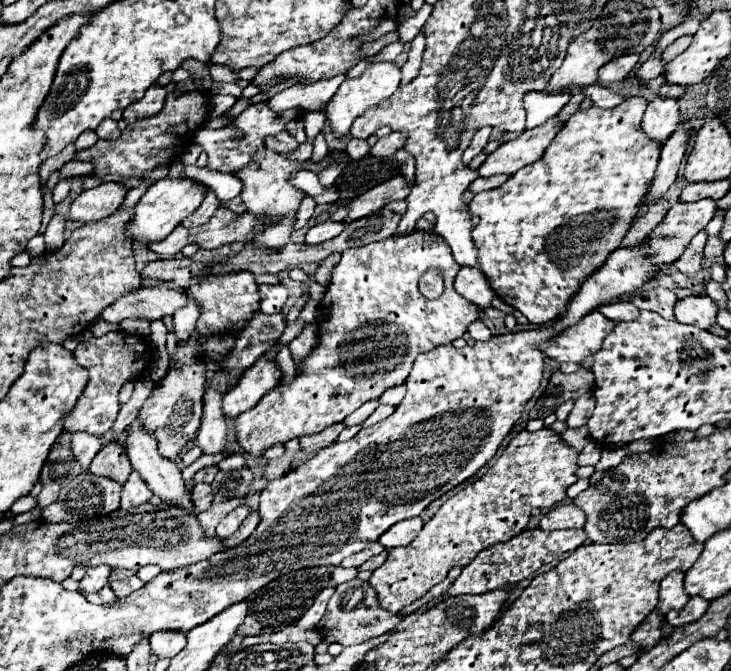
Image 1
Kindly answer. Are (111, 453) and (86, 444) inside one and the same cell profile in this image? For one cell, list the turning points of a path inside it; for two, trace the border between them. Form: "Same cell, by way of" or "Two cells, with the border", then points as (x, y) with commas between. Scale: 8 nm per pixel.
Two cells, with the border (85, 469), (91, 464), (91, 461), (93, 461), (95, 455), (97, 455), (97, 453), (99, 453), (99, 451), (104, 447), (105, 443)

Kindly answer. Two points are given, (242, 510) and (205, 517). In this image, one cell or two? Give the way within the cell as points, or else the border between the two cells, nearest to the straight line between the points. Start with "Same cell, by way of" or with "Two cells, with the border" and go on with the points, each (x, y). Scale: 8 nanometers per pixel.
Two cells, with the border (216, 536), (215, 529), (217, 528), (219, 521), (221, 521), (223, 517), (226, 517), (233, 509), (236, 509), (239, 505), (247, 504)

